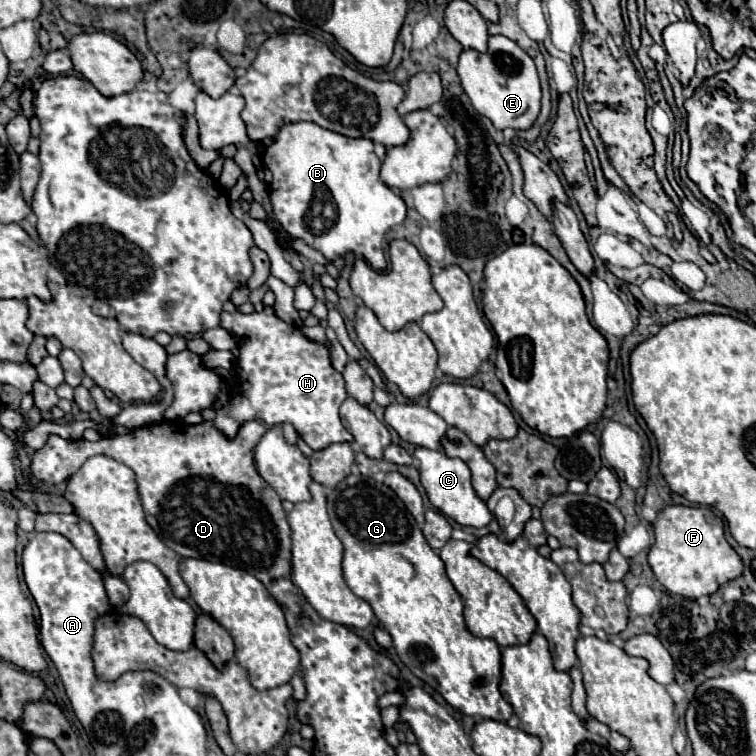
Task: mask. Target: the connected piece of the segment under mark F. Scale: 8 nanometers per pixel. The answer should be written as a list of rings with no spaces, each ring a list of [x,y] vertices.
[[[669,505],[659,511],[653,531],[655,545],[649,549],[649,565],[659,583],[675,595],[689,599],[713,595],[721,585],[743,575],[743,561],[727,543],[723,519],[711,507]]]

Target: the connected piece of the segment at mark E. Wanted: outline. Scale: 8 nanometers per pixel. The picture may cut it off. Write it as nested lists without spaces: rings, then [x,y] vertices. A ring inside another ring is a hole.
[[[503,35],[489,37],[489,51],[477,53],[465,49],[459,57],[457,73],[473,107],[483,117],[491,119],[497,129],[529,129],[541,109],[541,83],[533,59],[511,39]]]

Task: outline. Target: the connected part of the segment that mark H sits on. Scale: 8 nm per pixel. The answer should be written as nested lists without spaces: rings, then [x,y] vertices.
[[[273,307],[261,313],[221,313],[221,327],[225,327],[239,343],[237,379],[239,389],[233,399],[217,411],[215,427],[227,437],[235,437],[239,425],[251,419],[261,419],[267,425],[293,423],[305,443],[319,451],[333,443],[353,441],[339,417],[339,407],[347,399],[345,381],[331,365],[329,349],[309,341],[299,327],[287,325],[279,319]]]

